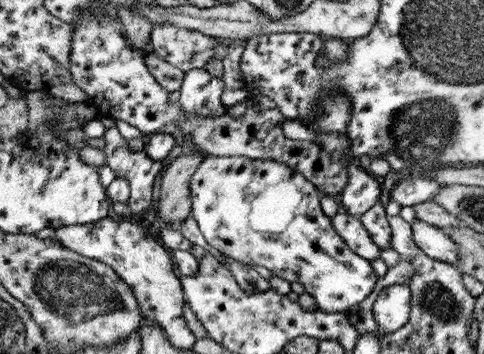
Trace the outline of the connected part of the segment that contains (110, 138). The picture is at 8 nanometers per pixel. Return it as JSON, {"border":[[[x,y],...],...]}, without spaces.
{"border":[[[115,126],[106,128],[102,138],[105,142],[102,148],[104,164],[113,170],[115,177],[128,180],[130,216],[138,218],[151,204],[152,184],[162,168],[161,162],[149,159],[143,150],[130,151],[127,148],[128,140],[119,135]]]}

